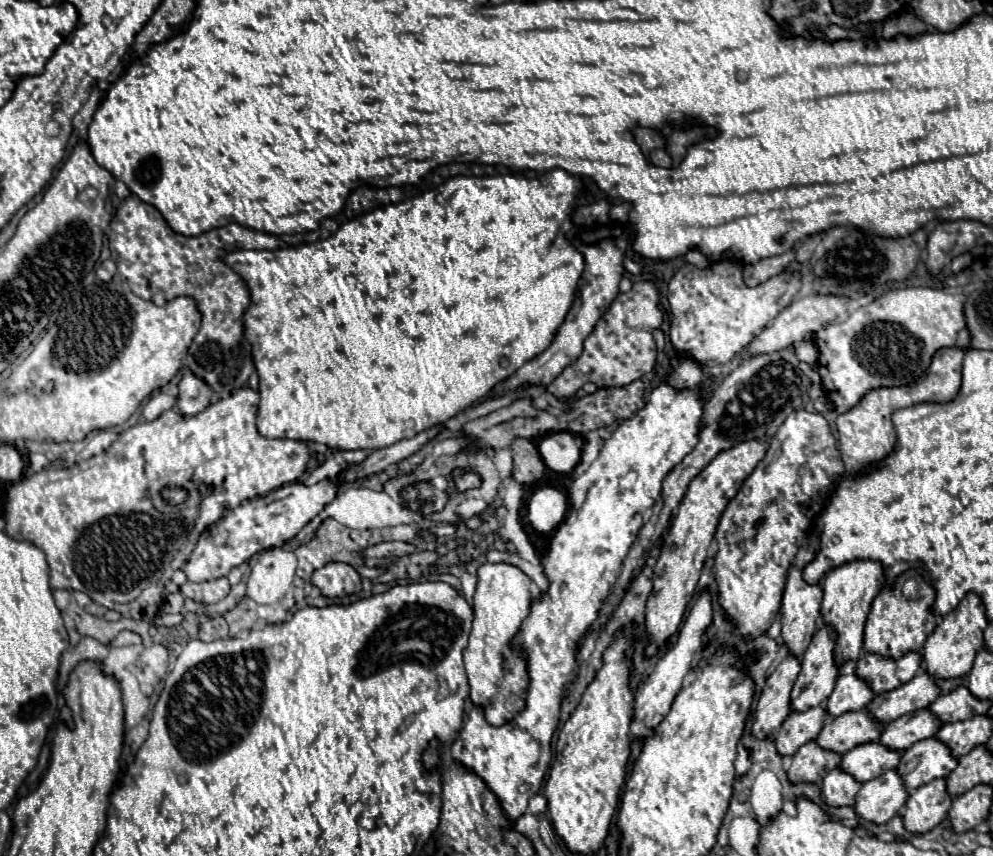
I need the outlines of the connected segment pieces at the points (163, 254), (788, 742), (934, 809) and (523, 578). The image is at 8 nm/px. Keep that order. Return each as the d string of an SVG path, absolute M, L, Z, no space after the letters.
M131 195L119 205L119 211L111 221L109 245L111 259L115 261L119 275L135 295L159 305L179 295L189 295L197 301L203 321L187 353L189 369L209 383L215 393L229 395L247 385L247 379L255 369L251 343L245 337L243 323L243 315L251 305L251 295L245 279L225 263L225 255L237 249L273 251L277 245L287 247L287 243L275 235L255 231L239 223L211 229L199 237L183 237L167 227L155 207Z
M811 707L807 711L791 711L775 737L777 751L781 755L793 755L801 745L817 739L827 717L829 715L823 707Z
M935 779L909 791L903 811L903 823L911 833L927 833L939 825L951 807L953 795L947 791L947 779Z
M483 563L477 571L479 583L473 597L473 627L469 643L463 649L465 671L471 687L471 701L485 711L485 719L491 725L503 725L513 719L525 707L527 671L525 661L511 651L509 641L517 633L531 607L531 579L513 565L507 563Z

